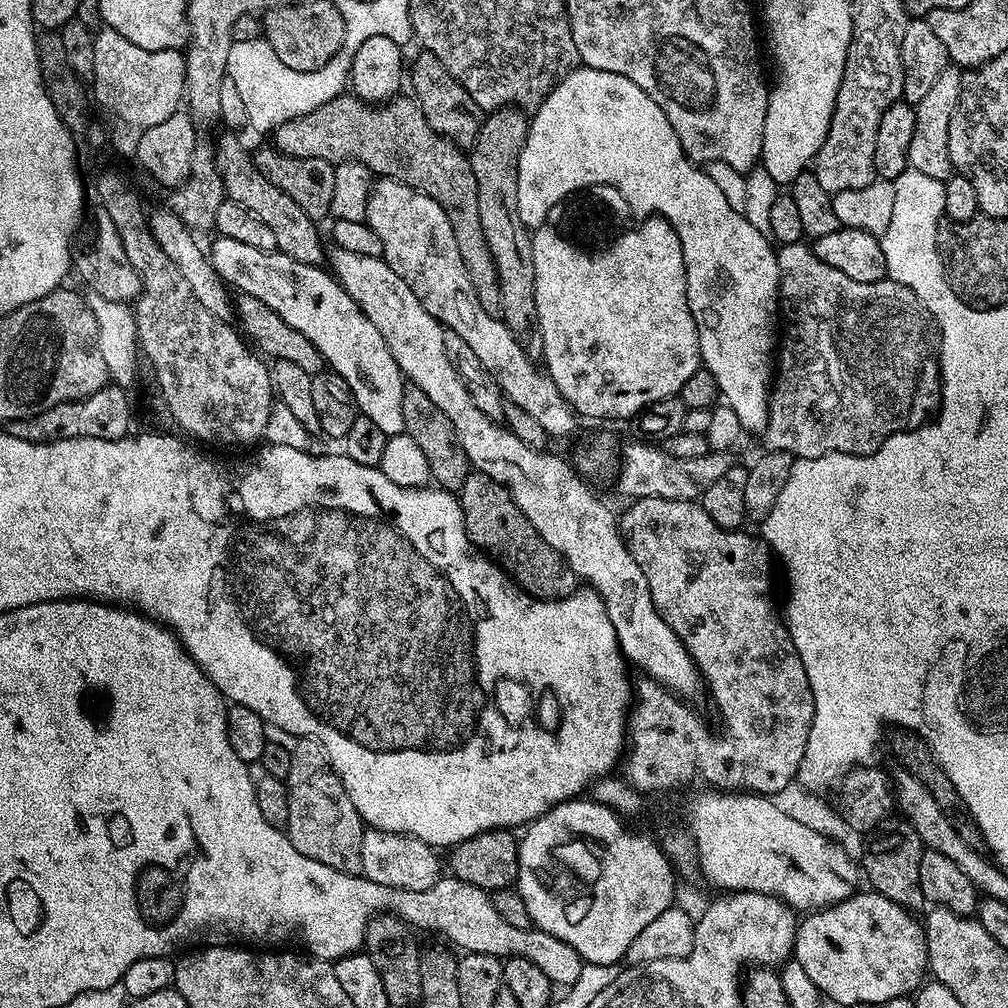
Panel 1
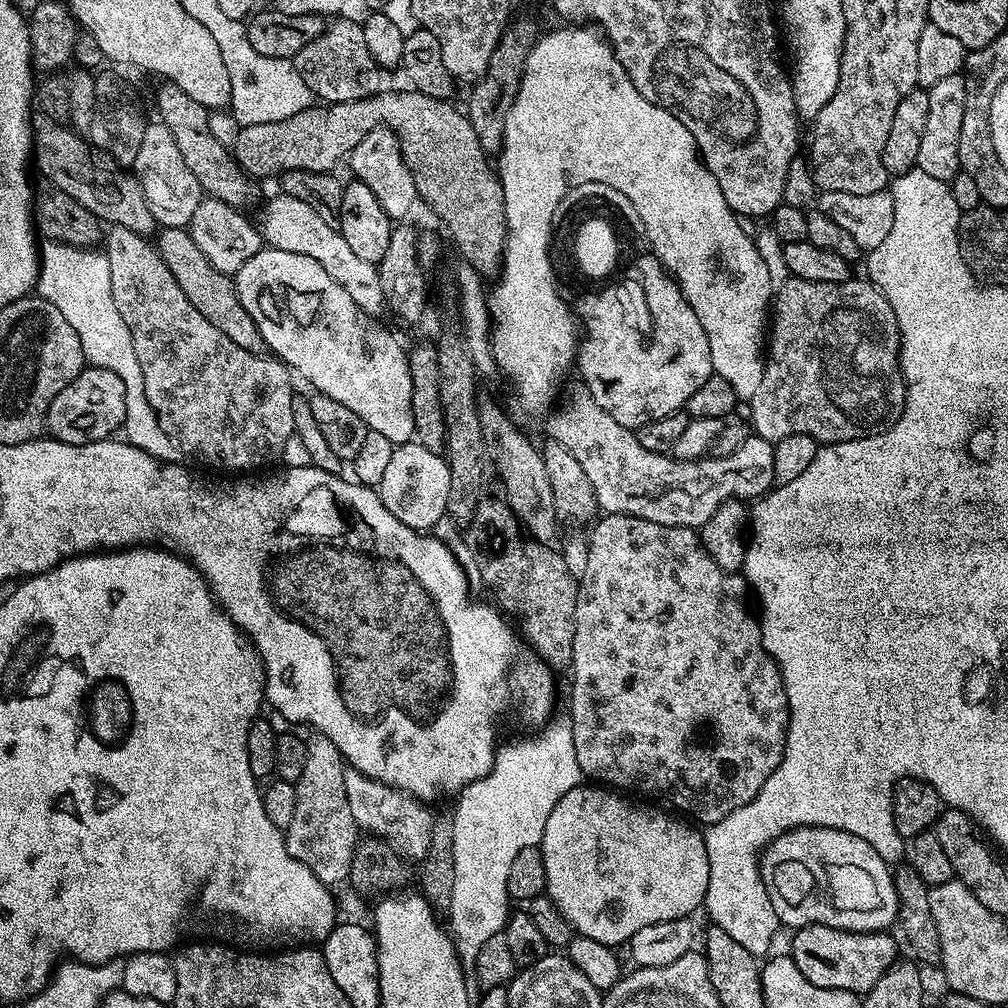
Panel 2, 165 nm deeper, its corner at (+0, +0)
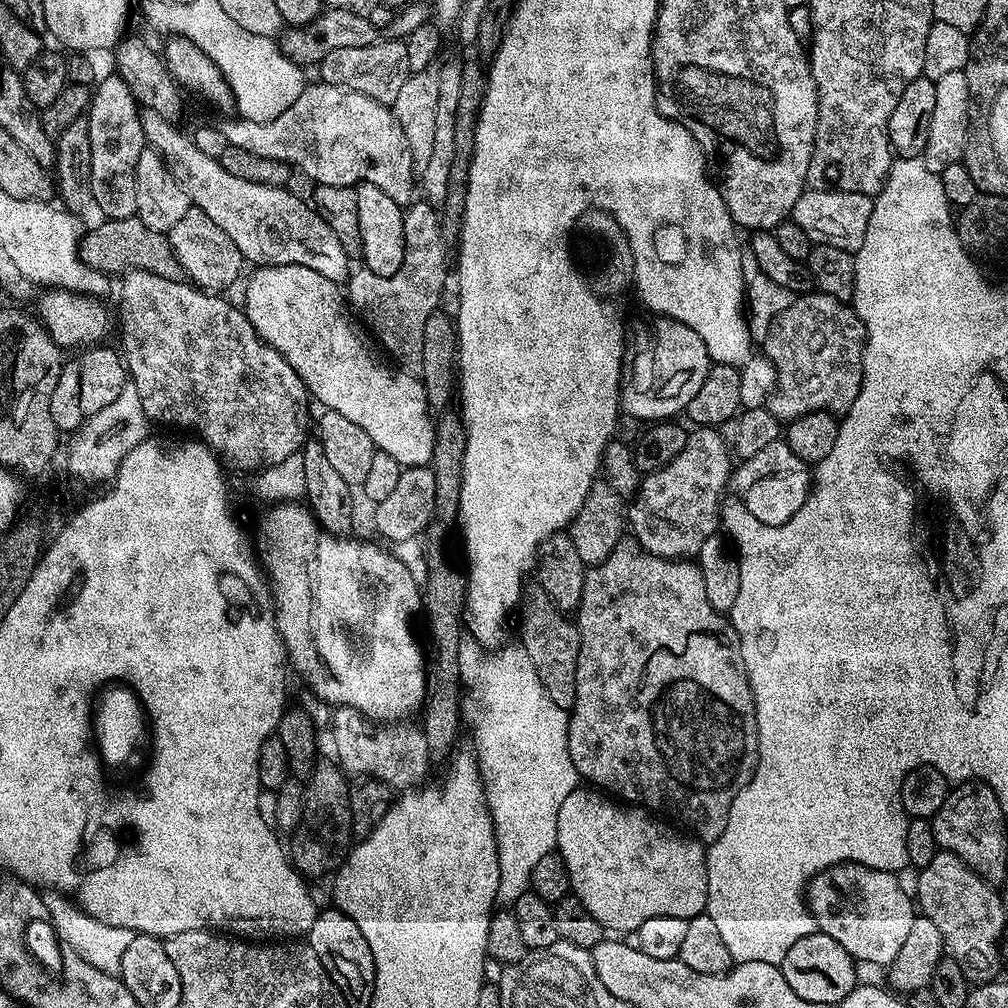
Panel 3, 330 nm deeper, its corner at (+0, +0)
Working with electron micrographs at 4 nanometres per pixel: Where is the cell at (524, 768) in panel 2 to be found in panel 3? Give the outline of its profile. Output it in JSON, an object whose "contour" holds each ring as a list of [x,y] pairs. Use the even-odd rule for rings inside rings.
{"contour":[[[462,638],[458,648],[458,670],[461,687],[472,699],[472,709],[467,709],[466,720],[472,723],[471,751],[480,767],[480,781],[484,783],[484,797],[498,846],[498,894],[501,905],[511,906],[532,886],[534,866],[545,854],[557,851],[558,810],[562,802],[578,786],[574,762],[570,762],[568,749],[569,713],[550,699],[550,694],[539,681],[533,663],[523,649],[506,648],[498,656],[488,653],[484,646],[471,638]]]}

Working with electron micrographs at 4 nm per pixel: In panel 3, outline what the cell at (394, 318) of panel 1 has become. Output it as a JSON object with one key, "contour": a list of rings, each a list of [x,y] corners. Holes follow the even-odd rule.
{"contour":[[[143,109],[140,118],[147,147],[154,149],[156,155],[164,161],[174,182],[178,182],[178,186],[182,186],[182,191],[186,193],[189,205],[202,210],[202,214],[206,214],[206,218],[210,218],[210,222],[222,226],[222,231],[230,234],[230,242],[234,242],[234,246],[238,246],[245,261],[252,263],[253,260],[253,265],[256,266],[265,264],[310,266],[310,270],[318,270],[318,274],[322,274],[326,278],[344,282],[348,276],[348,267],[350,267],[346,250],[342,250],[342,242],[338,238],[338,234],[334,234],[334,230],[330,230],[330,226],[326,226],[324,219],[318,215],[307,199],[299,200],[294,193],[288,192],[287,187],[262,186],[254,182],[246,182],[246,178],[234,178],[234,174],[230,174],[230,170],[226,170],[219,160],[202,154],[202,150],[198,150],[195,139],[189,133],[187,136],[186,133],[179,132],[173,121],[162,118],[160,114],[154,114],[154,110]]]}

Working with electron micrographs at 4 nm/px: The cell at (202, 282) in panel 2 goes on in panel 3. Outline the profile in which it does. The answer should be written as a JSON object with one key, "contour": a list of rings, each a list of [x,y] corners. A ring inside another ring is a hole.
{"contour":[[[135,215],[121,220],[101,219],[97,228],[92,228],[80,237],[80,260],[89,264],[94,270],[105,274],[123,273],[125,270],[137,268],[158,274],[162,278],[184,280],[182,266],[178,262],[172,247],[168,245],[168,237],[163,232],[150,230],[146,222]]]}

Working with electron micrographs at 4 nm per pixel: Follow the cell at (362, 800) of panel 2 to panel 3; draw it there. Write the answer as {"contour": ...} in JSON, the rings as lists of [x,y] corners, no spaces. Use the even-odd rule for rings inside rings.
{"contour":[[[340,706],[333,712],[336,712],[332,716],[335,759],[349,777],[371,778],[387,784],[392,790],[411,790],[425,783],[424,775],[428,772],[430,757],[426,738],[419,727],[410,729],[408,736],[400,726],[388,726],[385,732],[375,732],[368,717],[363,716],[357,708]]]}

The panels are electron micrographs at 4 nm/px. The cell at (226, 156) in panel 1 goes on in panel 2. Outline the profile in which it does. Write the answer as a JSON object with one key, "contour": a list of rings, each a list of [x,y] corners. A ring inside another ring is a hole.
{"contour":[[[167,82],[161,85],[160,93],[156,96],[156,108],[160,111],[159,123],[174,134],[174,142],[178,142],[178,150],[182,150],[182,159],[186,166],[190,166],[190,174],[198,178],[201,193],[207,194],[211,199],[231,204],[233,208],[243,209],[244,204],[252,200],[253,181],[244,167],[234,159],[231,147],[218,142],[218,138],[210,134],[209,109],[204,108],[202,102],[194,102],[194,98],[190,98],[190,94],[186,94],[186,90],[178,85]]]}

